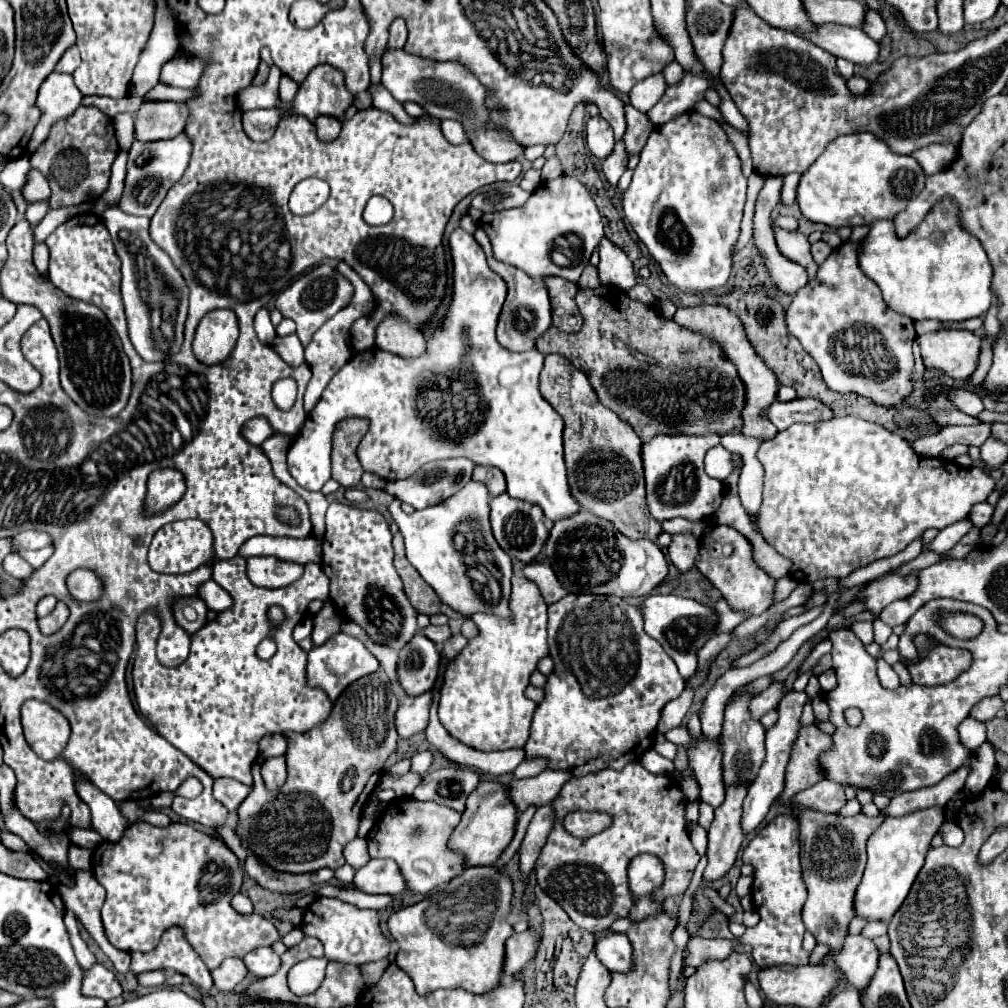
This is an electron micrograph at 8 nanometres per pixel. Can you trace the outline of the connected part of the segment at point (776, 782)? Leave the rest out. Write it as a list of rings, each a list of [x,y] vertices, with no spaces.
[[[789,692],[777,706],[777,712],[779,712],[779,720],[777,724],[765,734],[765,748],[767,748],[767,756],[765,756],[765,762],[753,782],[753,788],[749,788],[747,796],[745,796],[745,804],[743,804],[743,814],[741,814],[741,828],[747,834],[751,834],[761,822],[763,818],[767,816],[769,812],[769,806],[773,804],[773,800],[777,796],[781,796],[783,788],[785,788],[785,766],[789,762],[789,752],[791,752],[791,746],[793,746],[793,740],[797,738],[797,732],[801,728],[799,724],[799,718],[801,718],[801,710],[805,706],[805,702],[809,700],[809,696],[805,692]]]

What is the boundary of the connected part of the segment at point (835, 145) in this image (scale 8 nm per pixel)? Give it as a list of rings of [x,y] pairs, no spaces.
[[[869,132],[835,138],[825,152],[801,176],[797,188],[797,204],[801,214],[831,228],[873,224],[877,220],[893,220],[907,208],[909,200],[919,196],[925,186],[925,172],[913,156],[899,156],[887,144]]]

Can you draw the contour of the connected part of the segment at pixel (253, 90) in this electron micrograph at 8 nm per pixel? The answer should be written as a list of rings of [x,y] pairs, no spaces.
[[[273,66],[265,84],[241,90],[236,98],[239,109],[244,112],[259,108],[275,108],[279,98],[279,78],[281,78],[281,72],[277,72],[277,68]]]

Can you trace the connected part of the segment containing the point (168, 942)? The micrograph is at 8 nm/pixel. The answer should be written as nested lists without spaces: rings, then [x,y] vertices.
[[[169,928],[163,938],[161,944],[149,952],[149,954],[131,954],[133,962],[131,962],[131,970],[135,974],[143,974],[143,972],[151,972],[151,970],[167,970],[167,972],[179,972],[183,976],[187,976],[205,998],[211,996],[211,988],[213,988],[213,980],[209,974],[209,968],[205,966],[205,962],[197,956],[197,952],[193,952],[193,946],[185,940],[185,932],[183,928]]]

